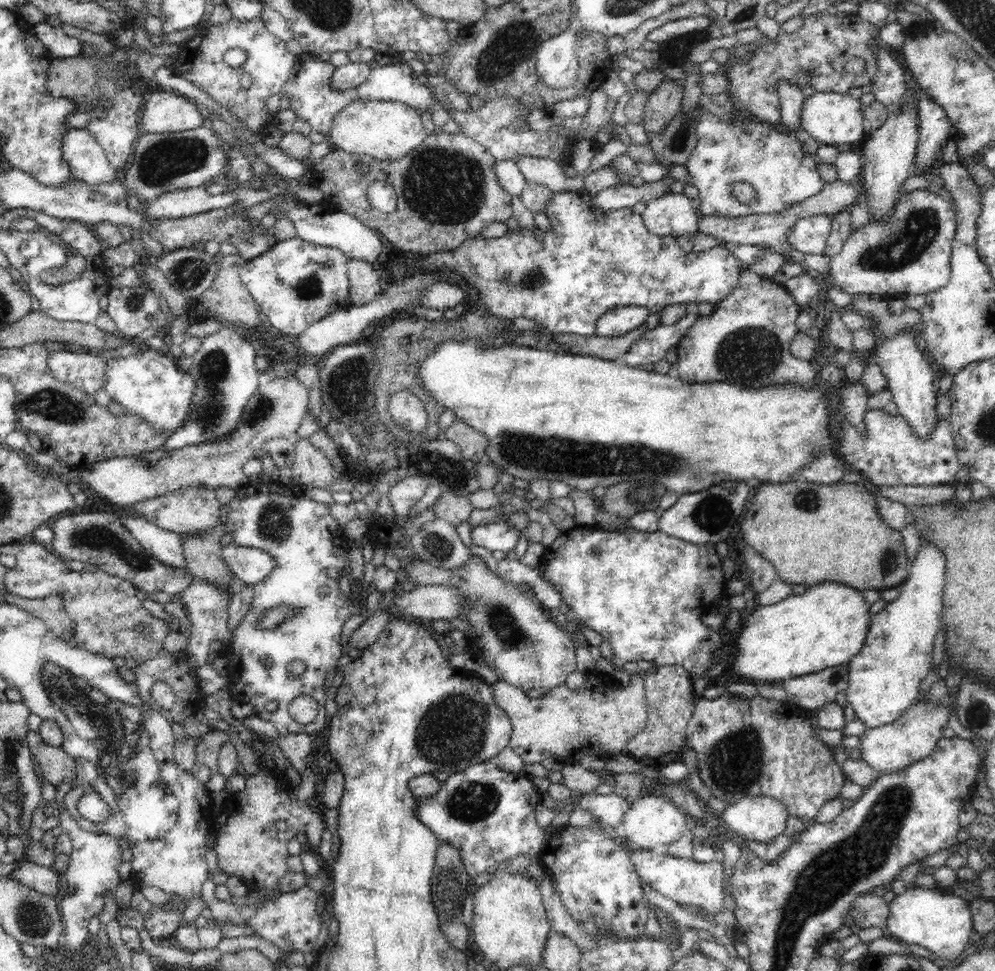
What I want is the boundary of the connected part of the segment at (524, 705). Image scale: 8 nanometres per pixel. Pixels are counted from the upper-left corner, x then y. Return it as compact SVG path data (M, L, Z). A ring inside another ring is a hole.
M641 671L631 676L626 687L616 685L611 676L588 672L578 690L570 689L564 683L549 689L543 697L531 698L524 690L500 679L493 683L492 692L496 706L509 716L511 722L509 746L525 765L540 763L546 758L574 760L576 763L581 758L580 752L591 754L588 750L605 758L626 753L628 740L642 732L647 722Z

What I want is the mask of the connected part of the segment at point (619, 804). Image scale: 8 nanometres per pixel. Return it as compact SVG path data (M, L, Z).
M614 793L611 795L578 794L574 795L573 799L573 802L614 829L619 829L629 807L629 802L625 798Z

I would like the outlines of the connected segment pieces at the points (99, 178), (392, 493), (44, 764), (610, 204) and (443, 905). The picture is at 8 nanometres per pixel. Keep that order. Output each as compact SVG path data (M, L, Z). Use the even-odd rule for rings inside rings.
M86 128L66 132L62 157L68 163L73 178L86 184L108 184L120 177L108 162L106 151Z
M408 476L404 481L386 490L395 514L405 516L408 510L426 495L428 488L429 481L422 479L421 476Z
M35 731L26 735L25 744L32 751L33 758L38 762L47 782L56 787L76 778L75 758L66 754L61 746L44 744L42 737Z
M667 174L656 182L644 181L640 186L634 186L631 183L617 184L599 191L595 196L590 196L590 201L606 212L632 208L638 202L647 203L664 194L670 194L670 186L674 181L675 178Z
M446 843L439 846L430 891L434 911L438 913L438 930L453 917L462 922L464 902L477 888L463 866L460 849Z

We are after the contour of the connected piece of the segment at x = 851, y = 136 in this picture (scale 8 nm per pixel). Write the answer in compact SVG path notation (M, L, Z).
M816 92L804 99L801 110L802 128L820 145L858 144L864 142L869 129L863 118L861 102L850 93Z

